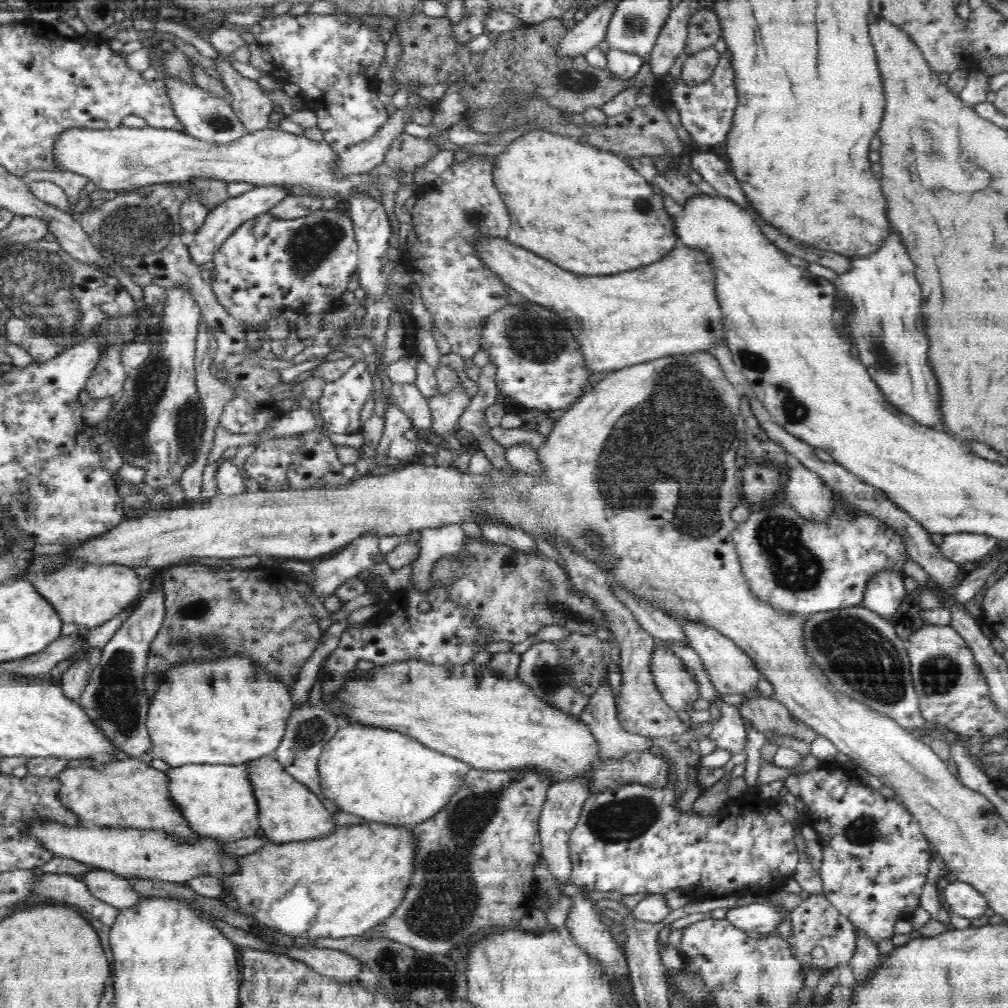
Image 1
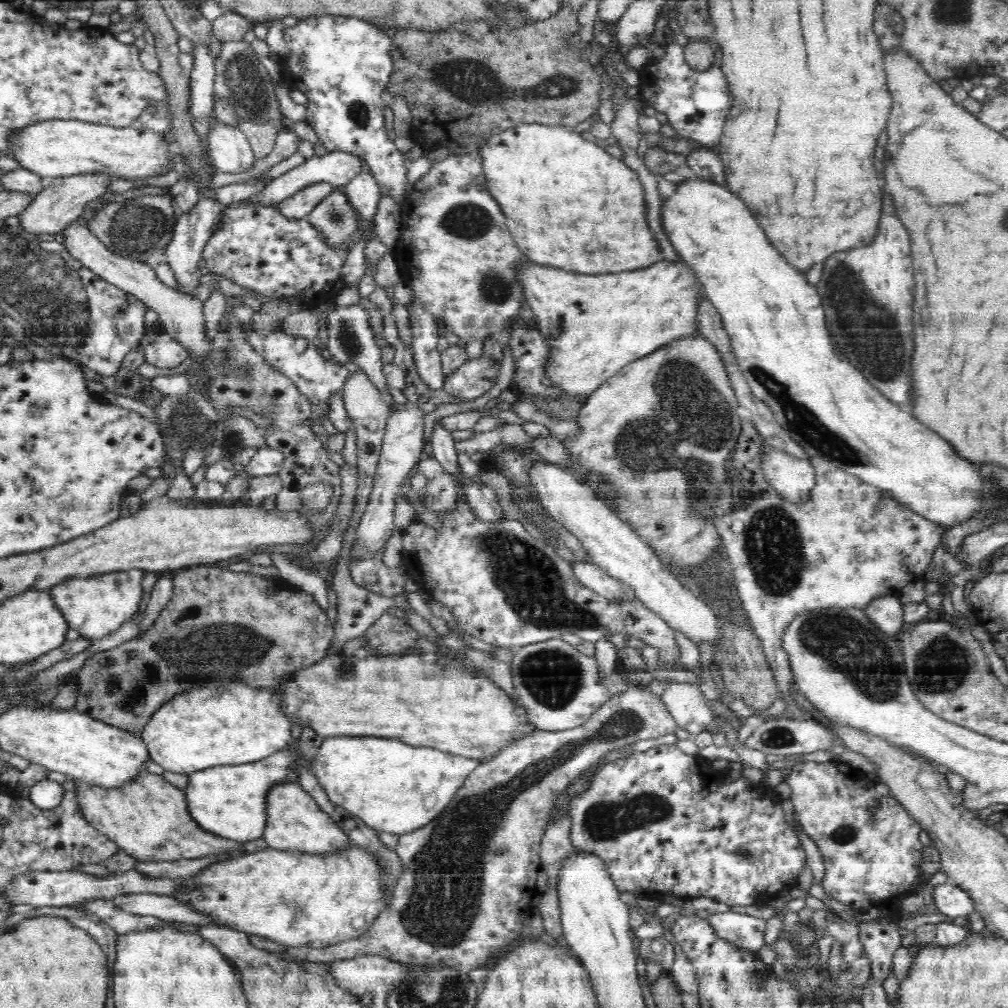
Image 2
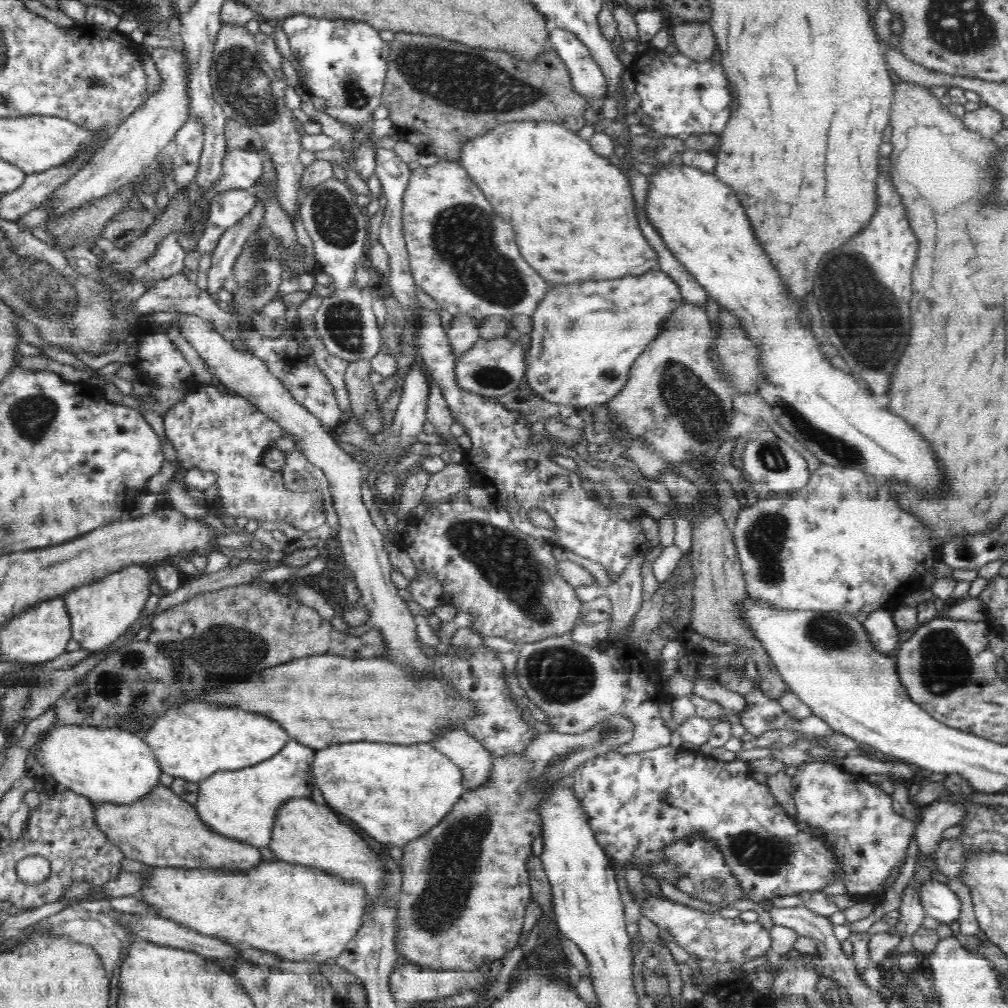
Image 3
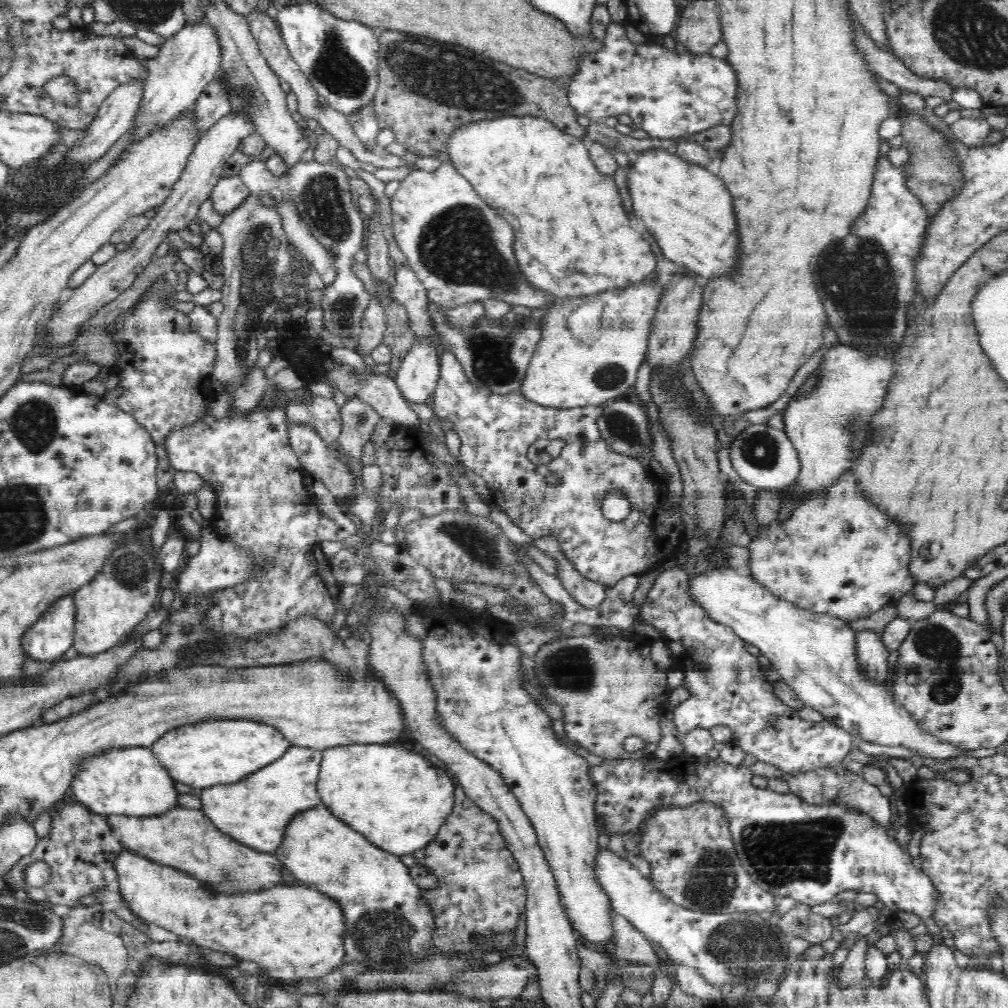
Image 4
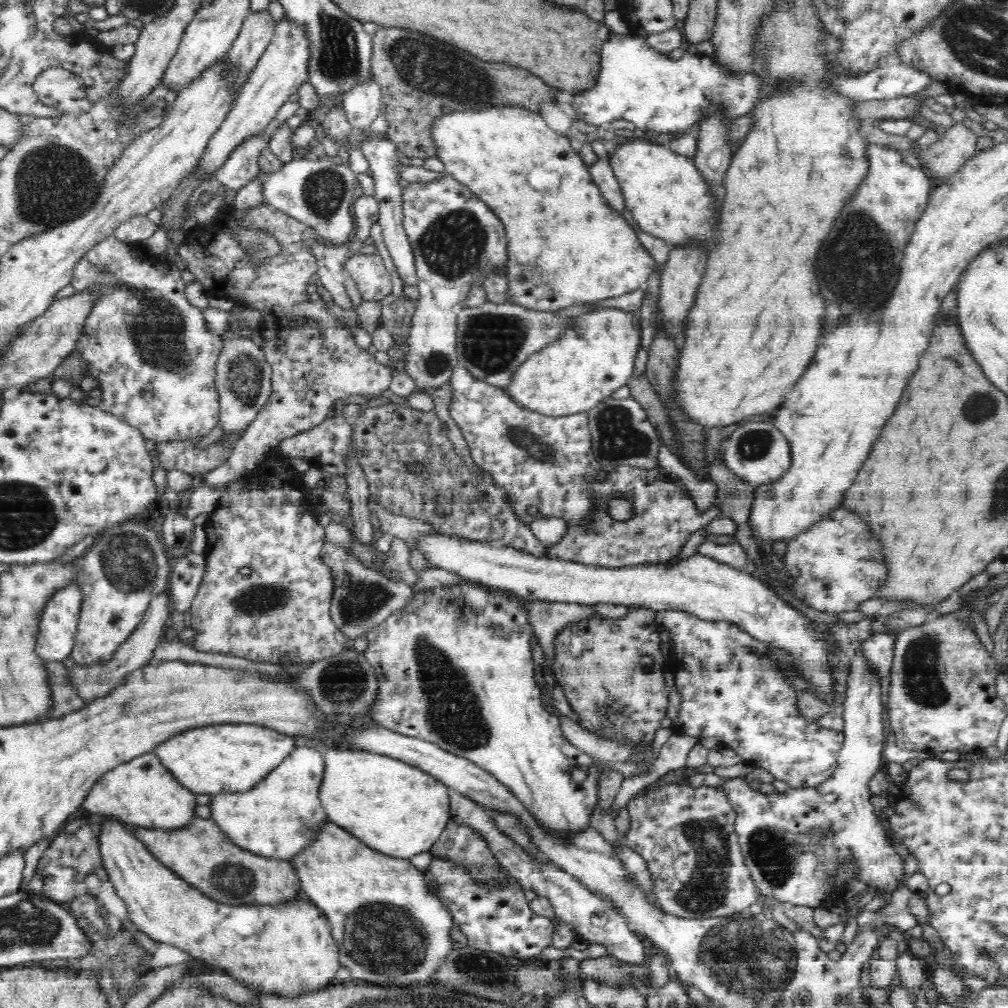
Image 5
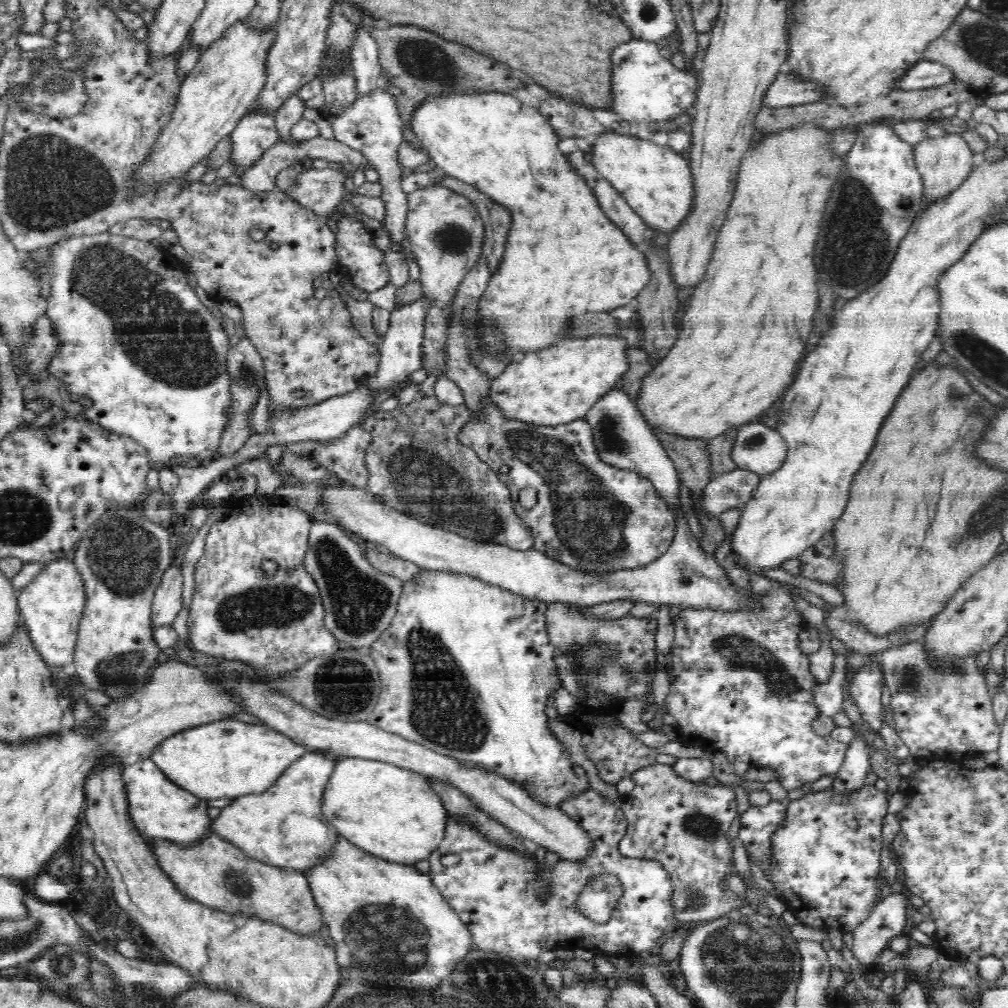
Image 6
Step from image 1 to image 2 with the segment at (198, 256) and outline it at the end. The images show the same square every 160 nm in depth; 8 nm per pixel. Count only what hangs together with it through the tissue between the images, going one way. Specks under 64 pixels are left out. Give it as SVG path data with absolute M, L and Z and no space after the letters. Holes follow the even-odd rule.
M329 151L328 154L324 156L314 155L301 165L272 179L270 183L266 184L266 188L264 188L260 194L256 194L256 196L252 196L252 198L242 200L241 202L243 202L243 204L250 204L250 206L254 206L254 208L258 205L271 206L272 203L282 202L282 200L302 190L305 186L319 182L330 183L334 188L342 189L347 182L350 182L356 174L361 172L362 165L360 163L362 160L364 159L360 156L343 151Z

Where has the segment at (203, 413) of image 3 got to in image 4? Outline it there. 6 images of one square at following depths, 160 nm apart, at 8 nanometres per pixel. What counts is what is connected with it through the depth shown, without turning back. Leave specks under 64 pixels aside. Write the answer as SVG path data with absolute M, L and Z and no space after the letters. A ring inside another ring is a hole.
M283 408L252 410L252 414L242 414L242 416L224 418L224 420L214 420L210 414L204 412L204 414L200 416L200 420L196 420L196 422L190 424L190 426L182 426L182 428L174 429L173 432L168 433L168 436L165 436L163 440L168 462L172 468L175 468L177 471L197 472L204 481L213 484L213 491L216 492L217 500L216 510L210 519L210 523L217 537L220 540L229 540L244 550L247 550L247 552L251 552L253 560L260 562L257 564L259 568L264 568L265 566L265 571L264 569L258 569L253 574L253 579L248 579L246 582L241 582L231 587L210 591L207 595L204 594L204 596L200 598L204 603L212 603L212 610L210 610L208 616L206 616L206 623L208 623L213 630L217 630L219 634L235 634L235 636L244 634L244 636L248 636L248 634L260 632L260 634L272 633L272 635L274 635L283 627L286 621L300 617L304 613L310 613L310 615L319 617L320 620L326 621L327 625L330 626L332 624L332 618L334 618L334 614L336 614L334 602L337 602L342 584L338 583L336 577L332 575L330 561L321 549L321 542L316 539L316 530L319 527L316 508L312 508L312 499L310 499L310 495L304 487L304 468L300 464L293 448L290 446L288 430L289 428L286 427L286 413Z

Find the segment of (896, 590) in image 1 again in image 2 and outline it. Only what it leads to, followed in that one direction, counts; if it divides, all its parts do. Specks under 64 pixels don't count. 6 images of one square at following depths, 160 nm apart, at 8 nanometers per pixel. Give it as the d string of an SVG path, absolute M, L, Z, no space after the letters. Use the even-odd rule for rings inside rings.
M882 596L874 598L865 608L871 621L880 628L880 631L892 636L898 635L903 621L903 602L898 596Z

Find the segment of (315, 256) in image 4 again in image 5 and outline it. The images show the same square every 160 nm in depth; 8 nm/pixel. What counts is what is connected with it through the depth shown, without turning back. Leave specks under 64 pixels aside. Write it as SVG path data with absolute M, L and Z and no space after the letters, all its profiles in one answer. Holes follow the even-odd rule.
M316 240L310 242L310 247L312 247L312 251L316 255L316 263L318 263L315 278L320 279L321 284L330 292L341 310L352 310L354 304L344 288L344 281L347 278L344 264L354 254L351 254L347 245L328 246L324 242Z

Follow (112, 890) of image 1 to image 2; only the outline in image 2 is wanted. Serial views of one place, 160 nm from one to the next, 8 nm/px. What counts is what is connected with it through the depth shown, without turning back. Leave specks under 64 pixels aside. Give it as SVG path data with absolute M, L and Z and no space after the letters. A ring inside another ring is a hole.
M124 894L112 902L122 911L135 915L152 915L160 921L176 922L196 926L215 925L209 916L200 914L172 896L158 894Z

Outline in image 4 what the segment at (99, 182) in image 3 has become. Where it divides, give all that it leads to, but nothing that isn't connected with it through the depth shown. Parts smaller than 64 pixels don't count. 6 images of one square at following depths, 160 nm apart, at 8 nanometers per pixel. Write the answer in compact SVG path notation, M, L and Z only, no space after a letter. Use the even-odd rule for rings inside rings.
M187 24L165 41L157 56L144 62L148 67L148 80L143 85L144 96L137 105L133 124L129 128L134 131L134 136L128 142L128 147L134 141L138 142L152 131L167 125L174 117L190 108L190 105L194 105L200 93L216 77L220 58L220 41L216 29L210 24Z

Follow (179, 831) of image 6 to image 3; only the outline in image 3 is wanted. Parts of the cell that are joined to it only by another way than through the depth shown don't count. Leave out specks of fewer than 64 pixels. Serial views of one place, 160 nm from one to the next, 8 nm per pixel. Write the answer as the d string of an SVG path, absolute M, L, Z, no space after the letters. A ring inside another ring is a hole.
M86 724L58 725L62 725L62 728L50 730L50 736L46 736L46 740L36 756L44 764L46 774L50 772L56 781L65 788L88 797L94 804L100 801L129 803L140 800L154 785L160 784L162 769L143 735L126 732L116 726L100 729L96 725Z

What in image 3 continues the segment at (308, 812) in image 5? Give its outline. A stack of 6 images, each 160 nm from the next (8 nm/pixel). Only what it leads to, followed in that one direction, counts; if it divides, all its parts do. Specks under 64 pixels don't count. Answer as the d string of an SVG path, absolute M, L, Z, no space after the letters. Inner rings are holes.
M290 740L272 758L251 767L218 771L200 780L196 812L202 822L222 836L257 847L269 847L276 810L289 797L312 796L311 766L316 751Z

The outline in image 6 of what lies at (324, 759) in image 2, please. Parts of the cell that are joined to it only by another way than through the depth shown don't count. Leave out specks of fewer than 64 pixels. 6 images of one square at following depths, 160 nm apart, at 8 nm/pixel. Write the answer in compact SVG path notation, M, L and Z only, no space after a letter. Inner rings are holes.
M342 757L335 760L332 774L329 777L328 784L322 796L321 811L323 812L325 819L330 822L330 826L332 826L334 831L336 831L337 836L346 838L352 845L356 845L360 847L360 849L363 849L376 857L383 858L390 863L394 861L396 864L410 865L412 867L415 867L417 862L428 859L430 854L438 848L440 842L445 836L448 816L447 810L443 807L443 801L439 797L438 793L435 792L430 781L428 781L427 777L423 774L414 772L407 768L400 768L394 764L386 763L384 761L366 760L360 757Z

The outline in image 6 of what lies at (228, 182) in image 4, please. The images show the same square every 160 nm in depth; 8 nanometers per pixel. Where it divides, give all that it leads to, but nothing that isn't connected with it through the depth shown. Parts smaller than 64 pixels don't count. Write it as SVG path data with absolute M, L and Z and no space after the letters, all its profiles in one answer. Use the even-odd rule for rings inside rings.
M246 114L230 135L232 150L230 162L247 170L268 148L280 141L275 125L275 115Z

